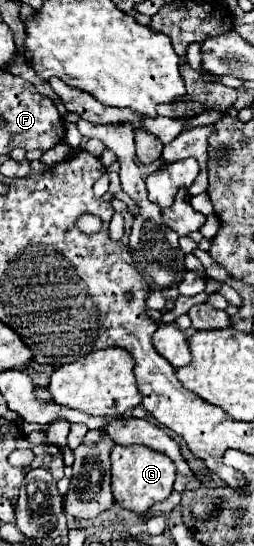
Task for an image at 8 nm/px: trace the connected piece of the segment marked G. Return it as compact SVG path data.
M116 444L112 448L112 492L122 508L144 514L150 506L170 496L174 478L176 478L176 466L166 454L154 452L148 446L140 446L140 444L132 444L132 446Z

